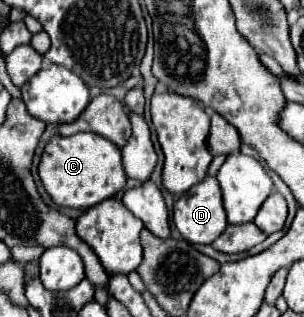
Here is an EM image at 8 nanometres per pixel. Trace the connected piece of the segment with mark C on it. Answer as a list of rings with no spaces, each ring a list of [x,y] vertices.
[[[90,132],[74,134],[68,138],[54,136],[42,154],[38,174],[46,192],[58,206],[76,210],[88,210],[102,200],[116,196],[126,186],[126,172],[122,166],[120,148],[116,144],[110,144],[110,140]]]

